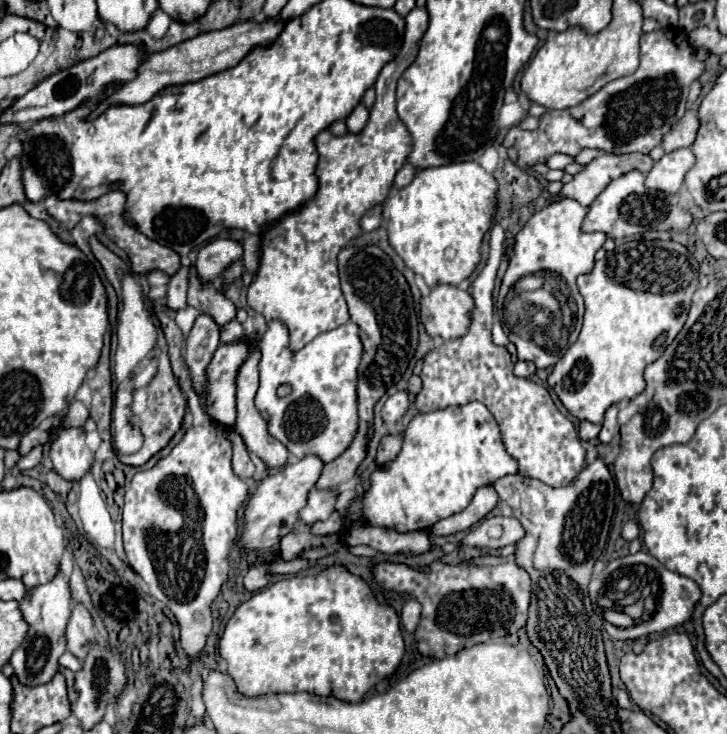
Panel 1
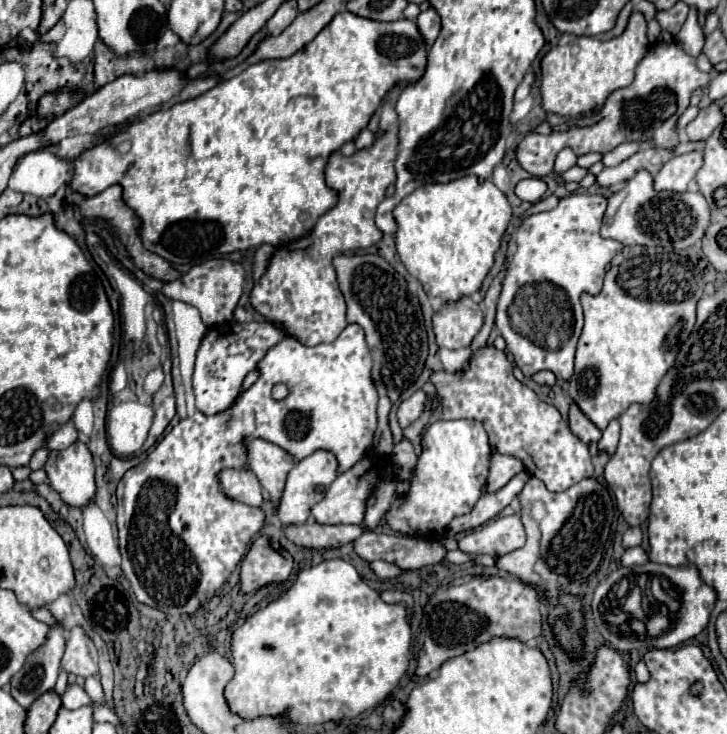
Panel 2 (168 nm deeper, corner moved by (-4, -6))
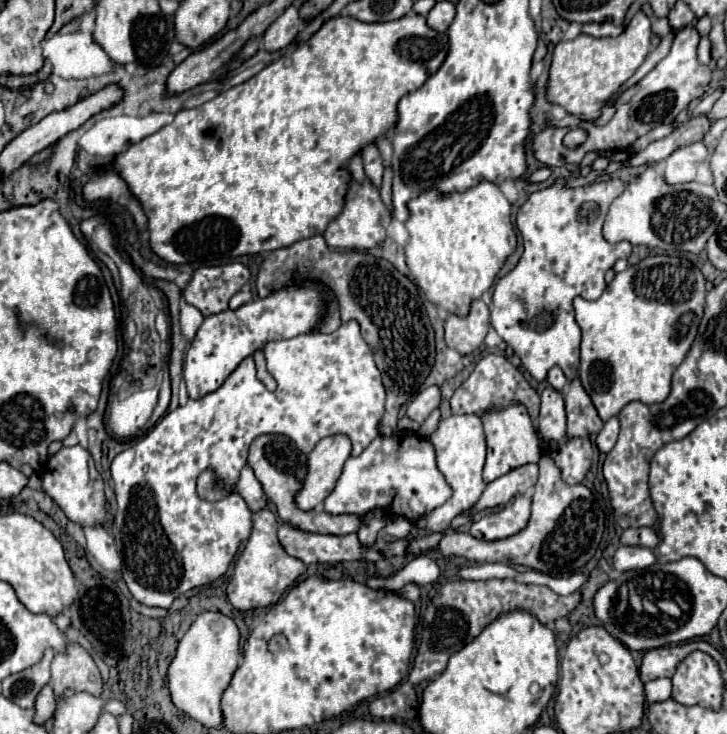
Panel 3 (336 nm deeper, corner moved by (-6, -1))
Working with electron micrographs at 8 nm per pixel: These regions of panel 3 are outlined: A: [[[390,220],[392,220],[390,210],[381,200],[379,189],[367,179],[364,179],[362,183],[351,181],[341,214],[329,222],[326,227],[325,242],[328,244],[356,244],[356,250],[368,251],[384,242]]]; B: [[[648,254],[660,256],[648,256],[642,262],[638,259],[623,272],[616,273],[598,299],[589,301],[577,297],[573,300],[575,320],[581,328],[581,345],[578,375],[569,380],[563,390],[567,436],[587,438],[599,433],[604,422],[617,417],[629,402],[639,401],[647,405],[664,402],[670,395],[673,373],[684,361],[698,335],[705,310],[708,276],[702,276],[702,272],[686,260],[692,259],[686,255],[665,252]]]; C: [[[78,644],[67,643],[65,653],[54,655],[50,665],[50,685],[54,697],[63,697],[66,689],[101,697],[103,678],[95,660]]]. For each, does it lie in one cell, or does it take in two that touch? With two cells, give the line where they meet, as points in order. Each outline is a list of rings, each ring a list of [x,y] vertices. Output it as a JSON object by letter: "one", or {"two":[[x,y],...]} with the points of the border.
{"A":"one","B":{"two":[[578,374],[581,385],[591,399],[599,417],[604,421]]},"C":"one"}

